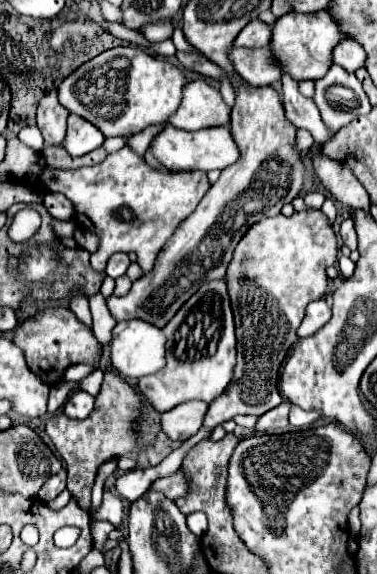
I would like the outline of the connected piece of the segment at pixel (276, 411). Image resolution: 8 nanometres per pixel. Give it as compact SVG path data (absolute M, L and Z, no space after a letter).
M284 400L282 404L278 404L276 408L272 408L270 412L262 414L256 422L256 432L260 434L268 434L276 428L284 428L288 426L288 412L290 412L290 402Z

